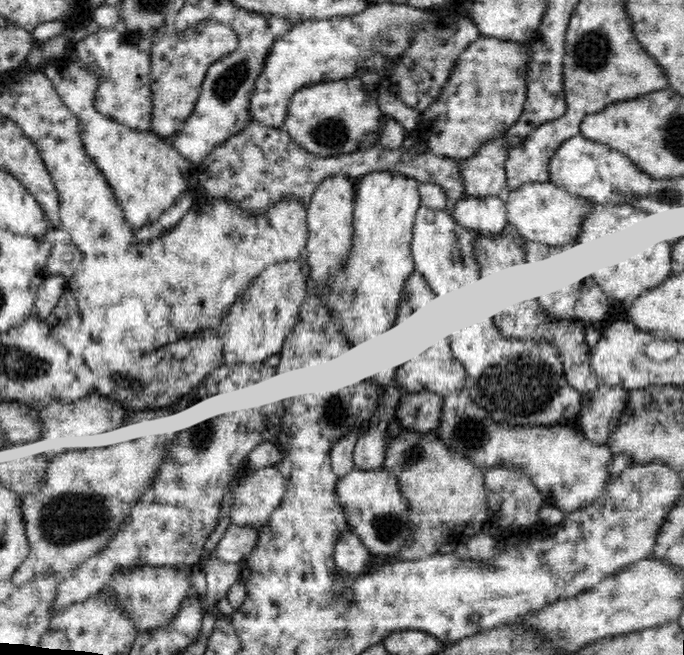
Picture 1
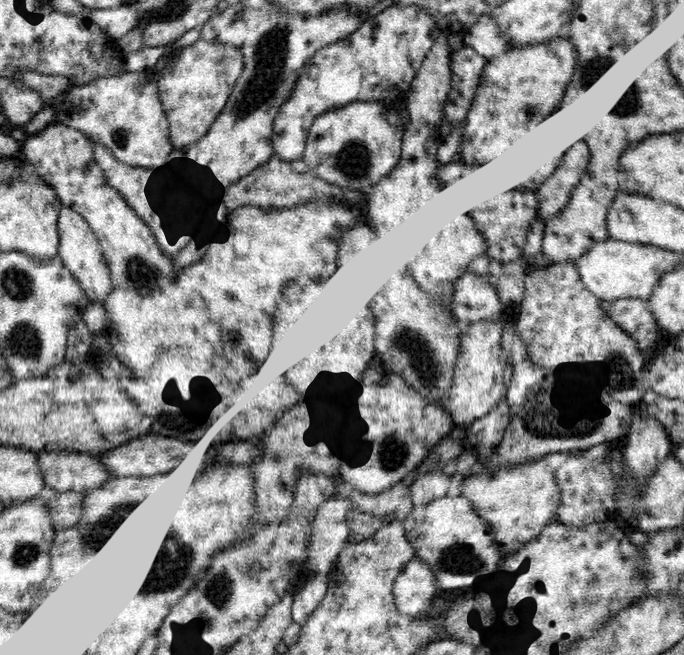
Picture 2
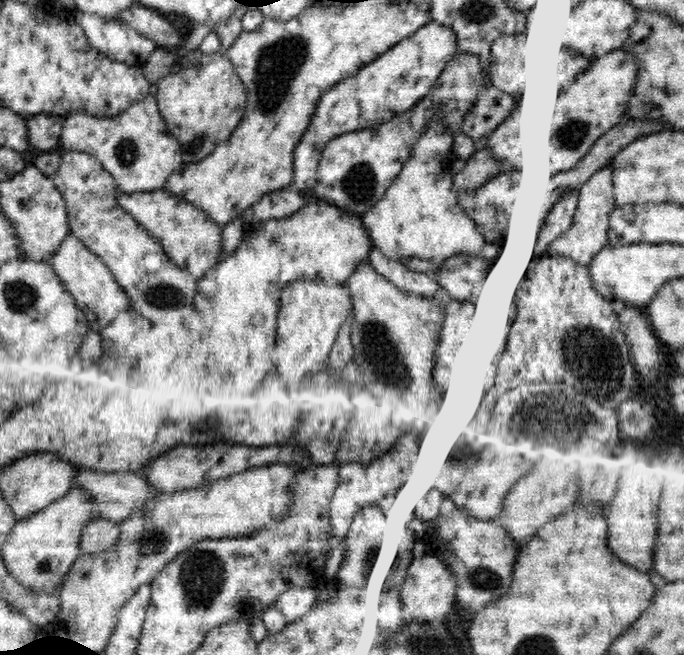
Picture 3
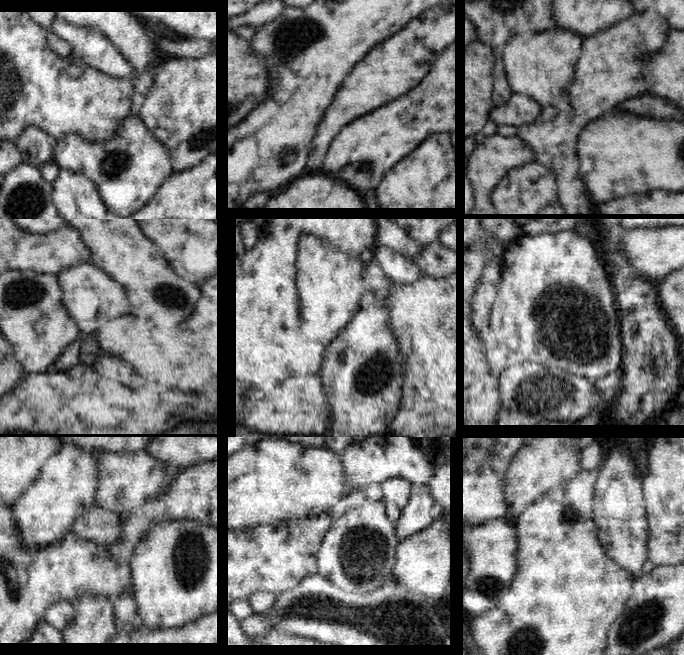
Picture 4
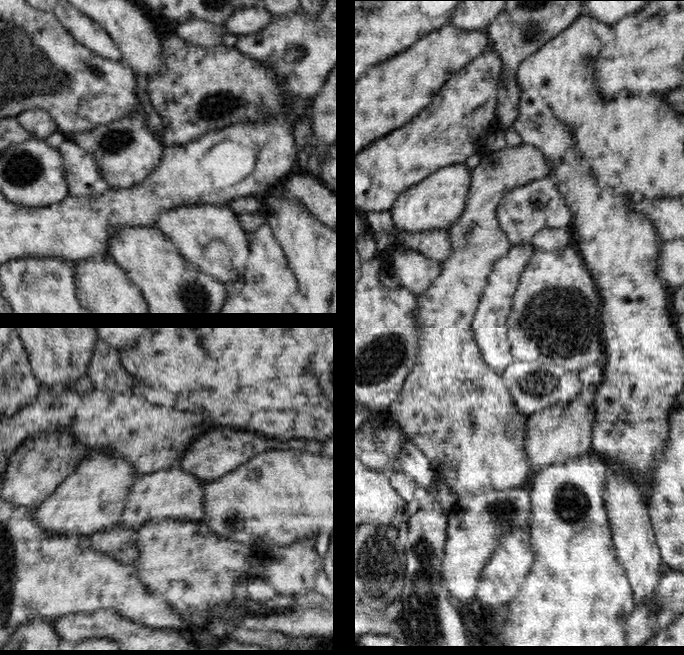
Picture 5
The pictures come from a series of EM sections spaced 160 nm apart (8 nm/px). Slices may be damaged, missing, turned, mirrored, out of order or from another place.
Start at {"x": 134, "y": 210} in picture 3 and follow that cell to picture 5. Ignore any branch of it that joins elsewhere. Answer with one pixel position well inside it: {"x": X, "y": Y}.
{"x": 212, "y": 239}

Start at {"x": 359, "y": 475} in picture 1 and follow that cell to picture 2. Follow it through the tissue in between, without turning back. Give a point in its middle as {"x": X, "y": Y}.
{"x": 451, "y": 536}

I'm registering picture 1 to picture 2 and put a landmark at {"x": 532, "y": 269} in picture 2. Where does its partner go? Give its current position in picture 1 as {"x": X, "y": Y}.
{"x": 476, "y": 217}

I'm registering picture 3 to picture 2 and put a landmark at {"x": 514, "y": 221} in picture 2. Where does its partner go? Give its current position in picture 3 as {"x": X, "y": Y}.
{"x": 495, "y": 217}

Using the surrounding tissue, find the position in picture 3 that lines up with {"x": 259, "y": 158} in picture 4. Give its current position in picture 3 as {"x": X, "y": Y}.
{"x": 251, "y": 171}

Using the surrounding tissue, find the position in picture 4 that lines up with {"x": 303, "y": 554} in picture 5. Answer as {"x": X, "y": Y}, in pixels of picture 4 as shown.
{"x": 297, "y": 556}

